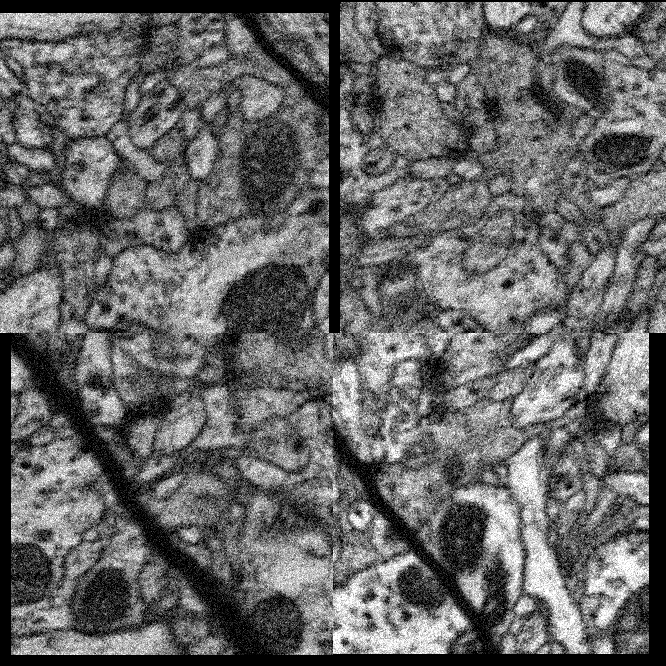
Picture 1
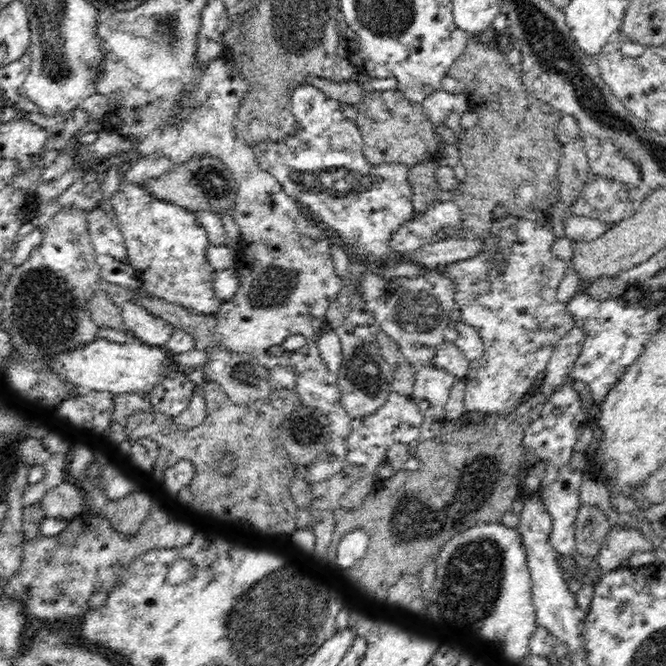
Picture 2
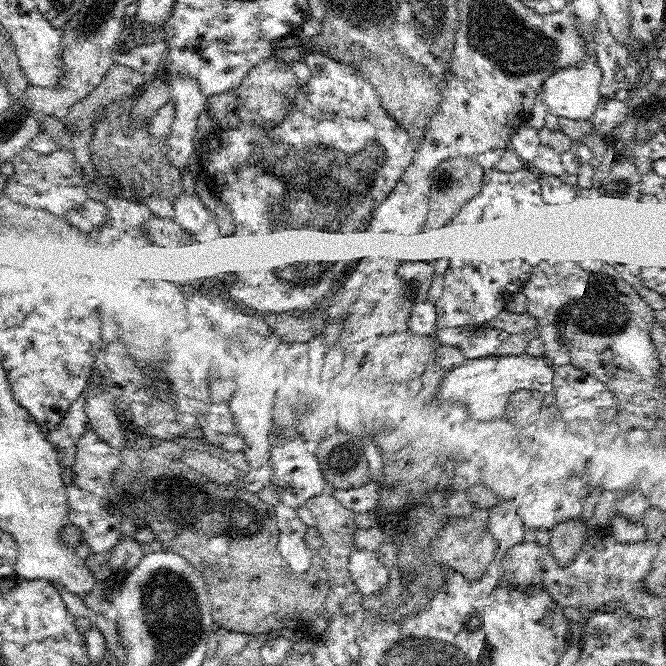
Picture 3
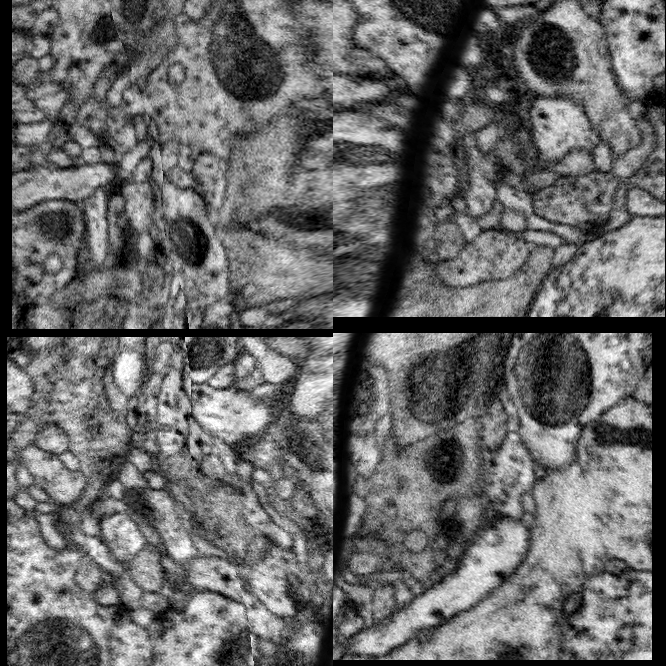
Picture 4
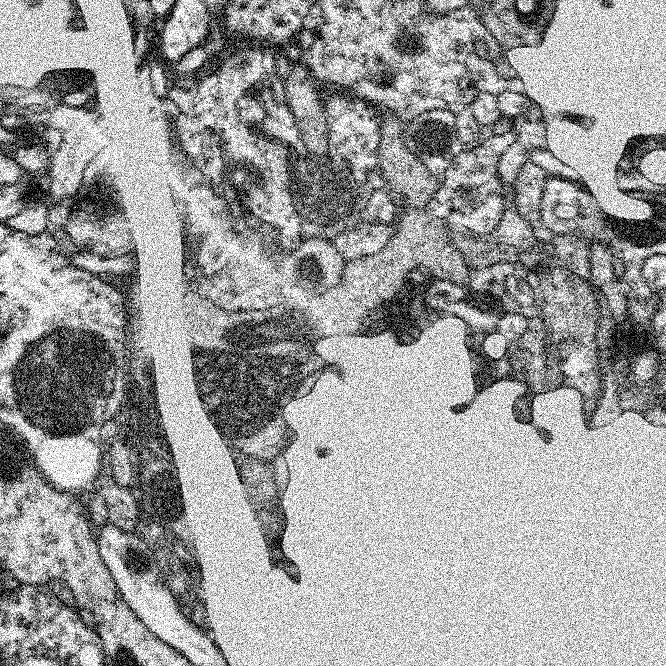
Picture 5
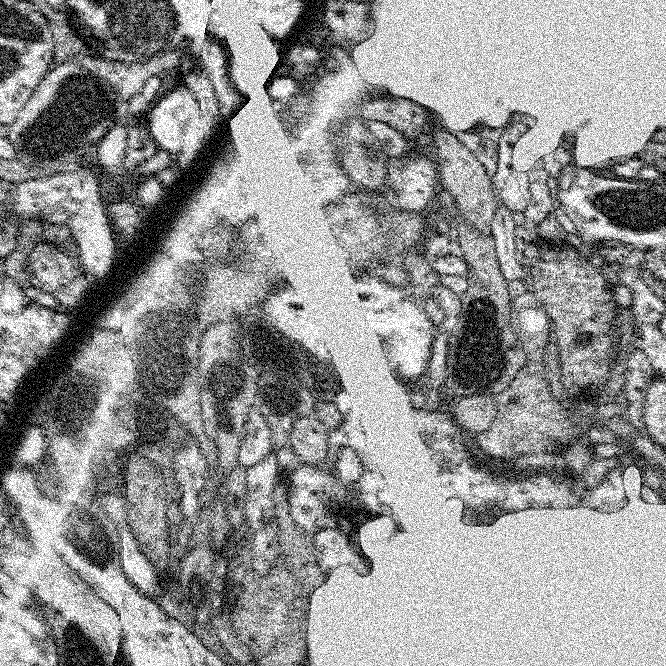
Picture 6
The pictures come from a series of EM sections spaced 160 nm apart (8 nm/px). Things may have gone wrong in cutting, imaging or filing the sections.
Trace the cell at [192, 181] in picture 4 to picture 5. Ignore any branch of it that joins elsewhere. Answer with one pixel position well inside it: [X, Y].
[433, 135]

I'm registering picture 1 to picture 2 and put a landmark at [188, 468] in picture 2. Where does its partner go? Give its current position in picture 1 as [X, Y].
[218, 108]

